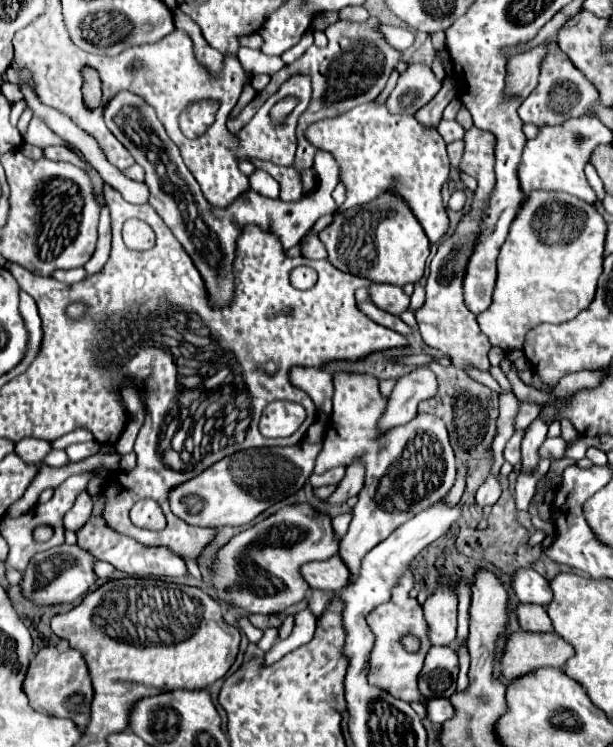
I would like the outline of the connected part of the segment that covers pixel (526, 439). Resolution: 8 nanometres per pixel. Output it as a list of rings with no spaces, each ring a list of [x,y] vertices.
[[[541,417],[533,419],[533,423],[525,429],[525,435],[523,435],[523,441],[521,441],[523,469],[531,469],[531,467],[537,465],[537,461],[539,461],[537,449],[543,443],[545,435],[547,435],[547,421],[543,421]]]

